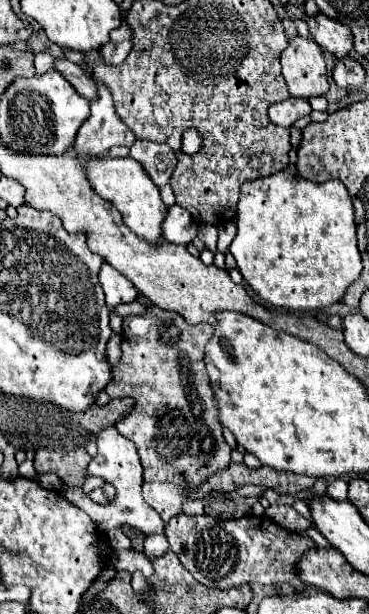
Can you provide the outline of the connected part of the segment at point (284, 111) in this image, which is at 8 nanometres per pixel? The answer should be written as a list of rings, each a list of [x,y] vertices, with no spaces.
[[[289,97],[283,103],[275,103],[269,107],[269,119],[281,127],[291,127],[299,117],[309,113],[311,113],[309,101],[299,97]]]

